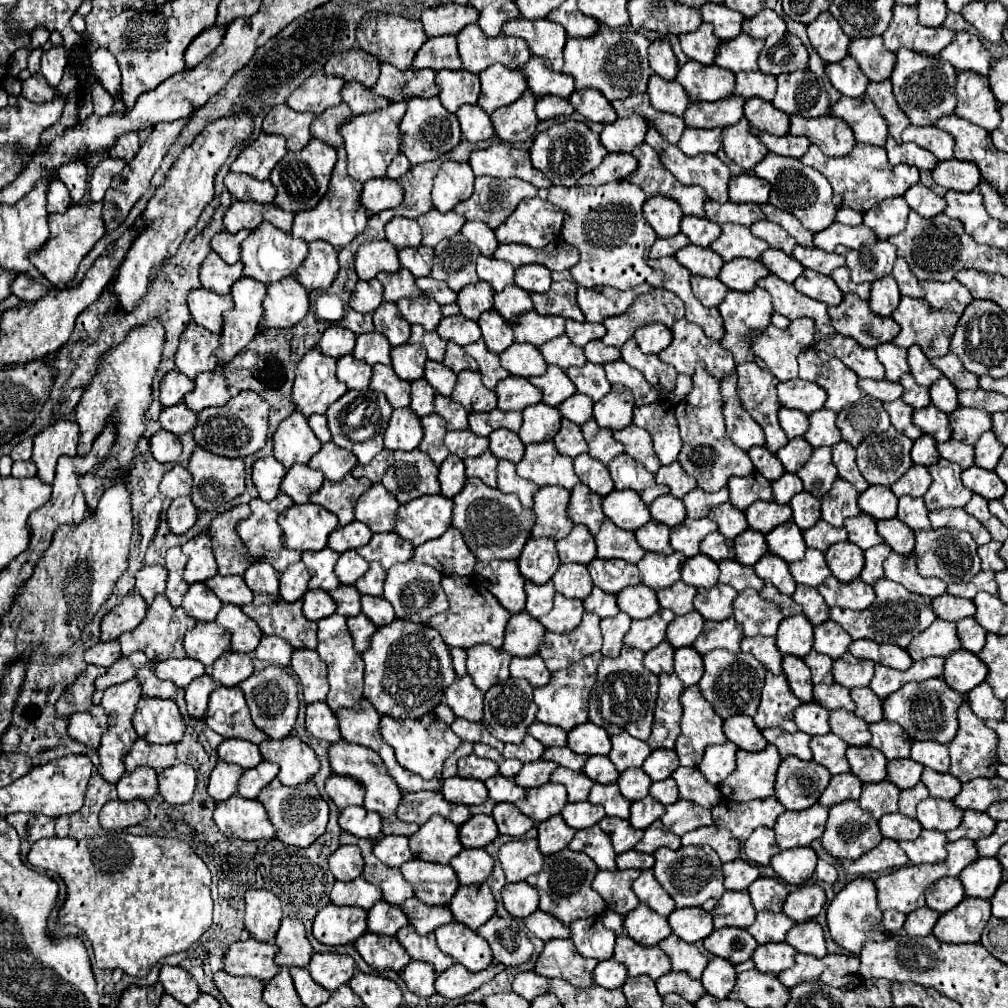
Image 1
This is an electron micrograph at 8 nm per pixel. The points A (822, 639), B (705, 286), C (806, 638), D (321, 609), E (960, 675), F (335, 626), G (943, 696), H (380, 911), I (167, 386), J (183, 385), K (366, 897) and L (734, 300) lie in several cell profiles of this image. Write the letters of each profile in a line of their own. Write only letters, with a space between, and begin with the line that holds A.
A
B
C
D
E
F
G
H
I J
K
L

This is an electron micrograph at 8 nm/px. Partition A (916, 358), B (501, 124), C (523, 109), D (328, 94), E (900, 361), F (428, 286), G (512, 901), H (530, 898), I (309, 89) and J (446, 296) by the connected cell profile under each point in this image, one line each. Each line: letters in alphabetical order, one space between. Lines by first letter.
A
B C
D I
E
F J
G H

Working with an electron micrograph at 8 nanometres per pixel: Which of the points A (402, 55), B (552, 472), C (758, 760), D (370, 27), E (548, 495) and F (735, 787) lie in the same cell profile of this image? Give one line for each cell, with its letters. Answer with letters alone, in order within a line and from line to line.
A D
B
C F
E

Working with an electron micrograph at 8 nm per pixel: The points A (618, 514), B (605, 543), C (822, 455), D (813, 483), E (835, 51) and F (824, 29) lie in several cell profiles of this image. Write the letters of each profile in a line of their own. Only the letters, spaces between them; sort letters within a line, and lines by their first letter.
A
B
C D
E F

